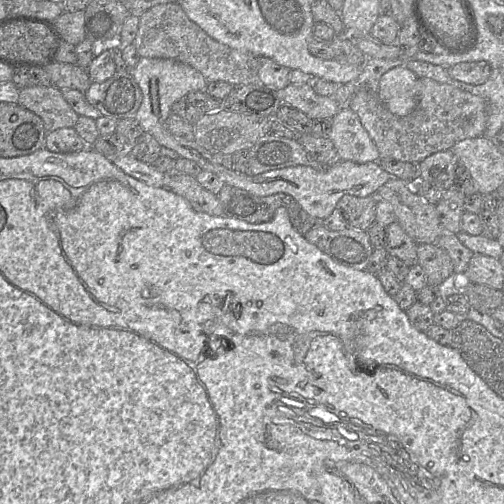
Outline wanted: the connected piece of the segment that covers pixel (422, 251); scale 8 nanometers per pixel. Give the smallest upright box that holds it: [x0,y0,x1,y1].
[417,243,453,285]

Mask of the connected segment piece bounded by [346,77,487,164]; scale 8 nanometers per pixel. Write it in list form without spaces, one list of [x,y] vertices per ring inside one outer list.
[[[426,77],[419,78],[418,104],[406,116],[391,113],[380,100],[378,92],[370,87],[359,88],[346,106],[358,115],[380,158],[414,164],[419,164],[431,154],[451,149],[461,140],[484,135],[487,123],[487,103],[482,97]]]

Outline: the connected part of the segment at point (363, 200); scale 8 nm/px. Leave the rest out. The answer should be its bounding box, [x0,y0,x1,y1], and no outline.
[336,195,376,230]

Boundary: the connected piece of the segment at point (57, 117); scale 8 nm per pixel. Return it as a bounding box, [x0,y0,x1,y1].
[18,86,79,133]

